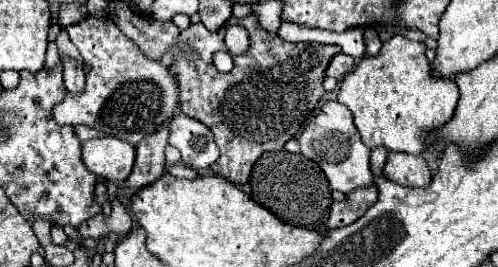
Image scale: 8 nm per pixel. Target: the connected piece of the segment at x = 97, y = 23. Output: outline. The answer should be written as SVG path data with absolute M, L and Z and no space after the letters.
M86 16L68 26L66 32L84 58L86 90L78 98L68 94L64 102L54 108L58 124L86 124L138 146L144 136L154 134L162 124L170 122L176 112L180 112L178 84L170 74L170 64L166 60L148 58L130 38L124 36L110 16Z

